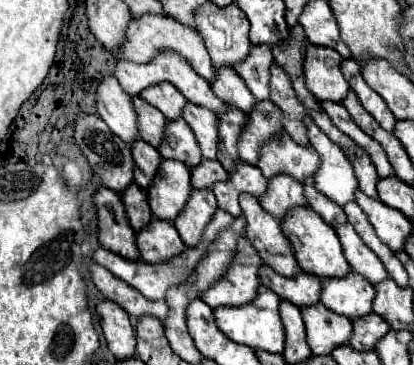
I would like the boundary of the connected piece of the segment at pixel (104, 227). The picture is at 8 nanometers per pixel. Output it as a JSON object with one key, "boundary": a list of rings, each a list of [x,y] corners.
{"boundary":[[[99,187],[93,195],[93,203],[97,207],[97,239],[101,247],[107,247],[125,259],[137,261],[139,251],[135,245],[135,231],[127,221],[121,197],[107,187]]]}

